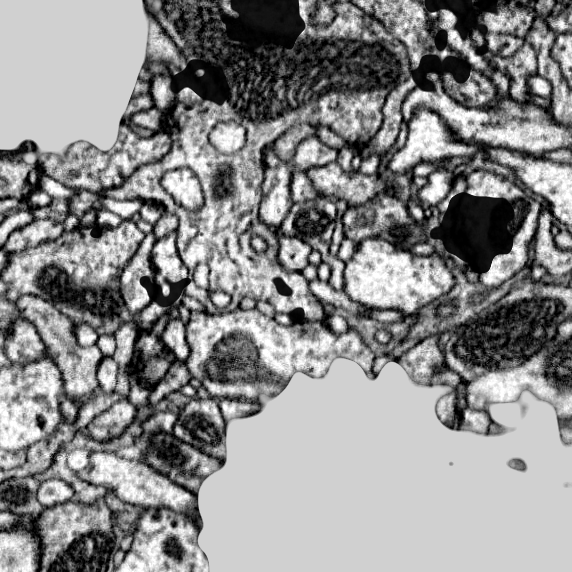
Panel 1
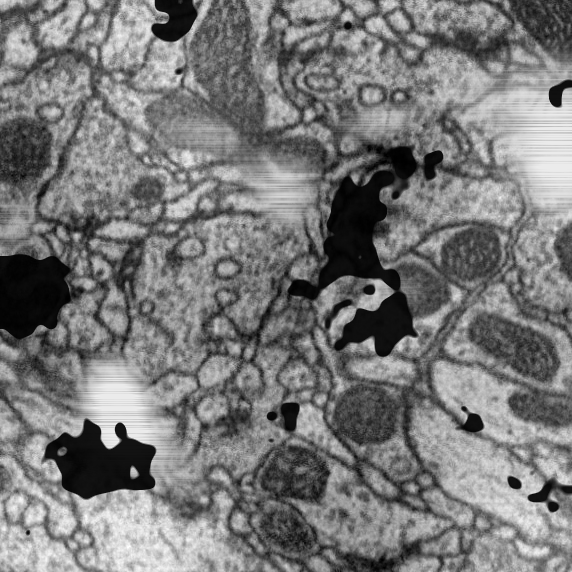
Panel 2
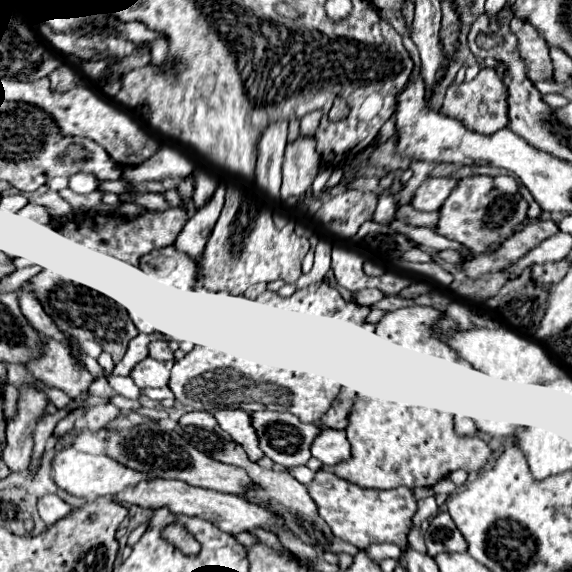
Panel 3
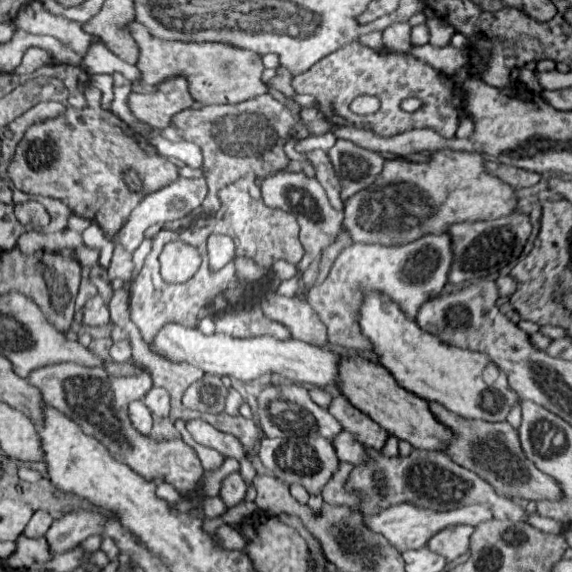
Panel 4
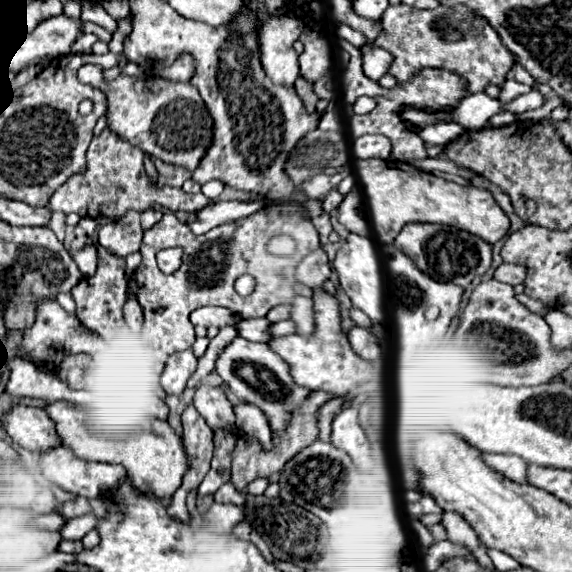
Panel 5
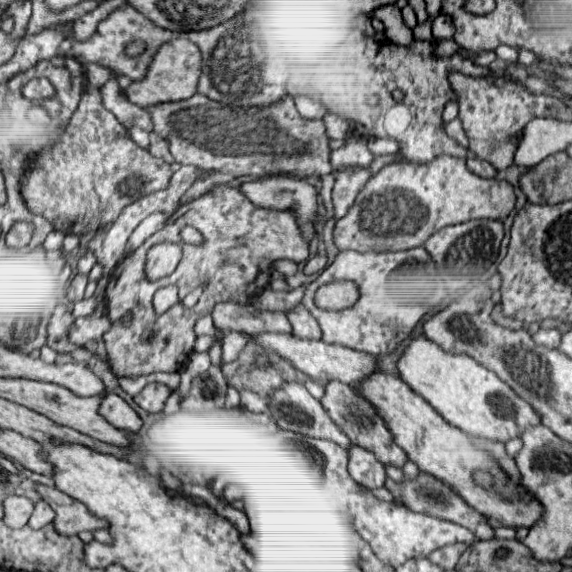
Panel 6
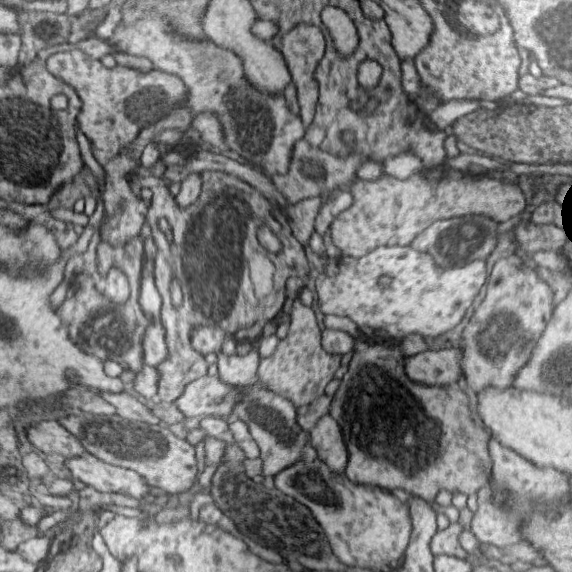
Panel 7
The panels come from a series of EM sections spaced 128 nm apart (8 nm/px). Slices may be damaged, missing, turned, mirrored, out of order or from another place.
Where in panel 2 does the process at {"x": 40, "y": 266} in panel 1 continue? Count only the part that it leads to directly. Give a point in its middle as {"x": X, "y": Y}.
{"x": 86, "y": 333}

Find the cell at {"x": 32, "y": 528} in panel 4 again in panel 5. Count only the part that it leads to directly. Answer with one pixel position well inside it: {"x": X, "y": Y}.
{"x": 44, "y": 503}

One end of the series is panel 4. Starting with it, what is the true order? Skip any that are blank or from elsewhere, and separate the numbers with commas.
4, 6, 2, 5, 7, 3, 1

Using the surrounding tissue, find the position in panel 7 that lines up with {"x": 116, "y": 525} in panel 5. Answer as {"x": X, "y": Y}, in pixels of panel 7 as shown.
{"x": 119, "y": 508}

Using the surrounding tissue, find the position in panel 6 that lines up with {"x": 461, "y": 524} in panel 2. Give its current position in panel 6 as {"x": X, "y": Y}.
{"x": 465, "y": 529}

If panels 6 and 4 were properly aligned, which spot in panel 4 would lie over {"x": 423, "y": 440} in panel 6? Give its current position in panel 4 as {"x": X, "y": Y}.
{"x": 424, "y": 433}

